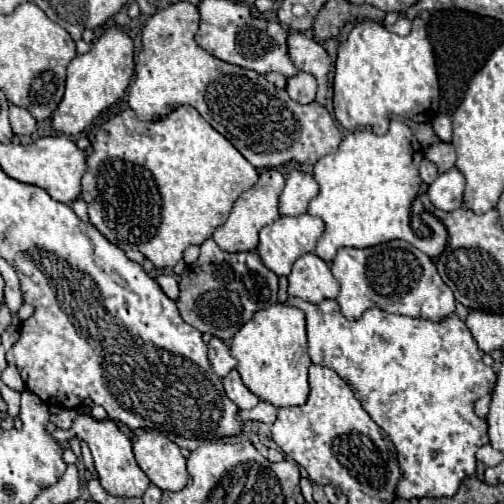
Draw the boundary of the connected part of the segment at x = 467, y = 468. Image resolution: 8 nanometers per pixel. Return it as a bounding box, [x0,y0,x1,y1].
[286,296,496,498]

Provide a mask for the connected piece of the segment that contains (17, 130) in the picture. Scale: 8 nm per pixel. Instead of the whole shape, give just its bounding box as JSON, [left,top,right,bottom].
[10,106,36,136]

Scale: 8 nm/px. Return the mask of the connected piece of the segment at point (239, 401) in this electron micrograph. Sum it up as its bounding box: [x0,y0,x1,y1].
[224,370,258,408]

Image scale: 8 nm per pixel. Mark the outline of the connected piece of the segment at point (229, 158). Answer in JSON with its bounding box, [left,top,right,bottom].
[82,106,258,268]

